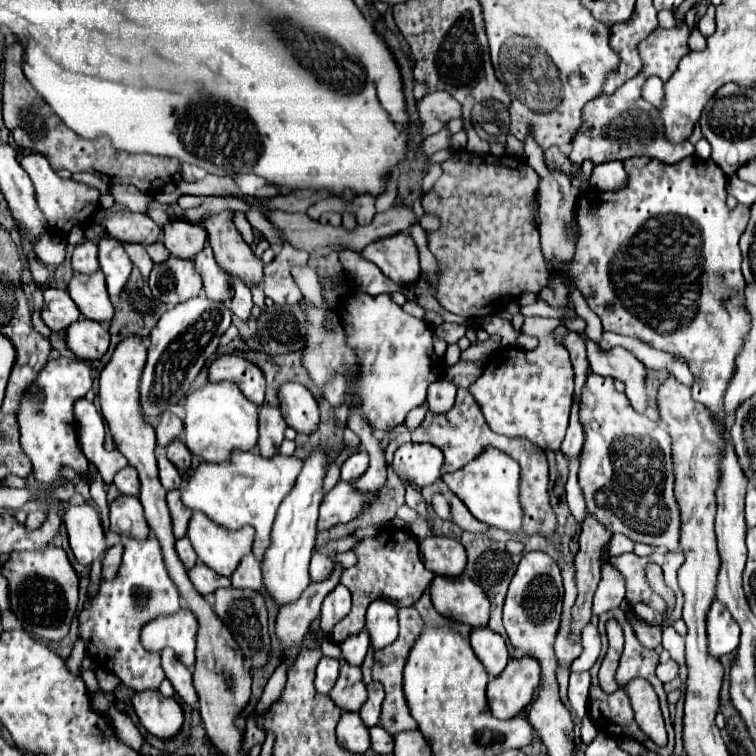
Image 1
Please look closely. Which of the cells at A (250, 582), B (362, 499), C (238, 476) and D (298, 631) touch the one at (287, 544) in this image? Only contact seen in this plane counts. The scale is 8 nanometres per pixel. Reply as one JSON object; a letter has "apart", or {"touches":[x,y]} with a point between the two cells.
{"A":{"touches":[262,576]},"B":{"touches":[318,513]},"C":{"touches":[278,509]},"D":{"touches":[297,598]}}

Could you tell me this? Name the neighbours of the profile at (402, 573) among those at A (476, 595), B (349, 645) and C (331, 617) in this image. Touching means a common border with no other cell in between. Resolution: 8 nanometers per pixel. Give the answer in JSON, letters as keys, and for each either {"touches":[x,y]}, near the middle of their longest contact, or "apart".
{"A":{"touches":[430,583]},"B":{"touches":[351,634]},"C":{"touches":[350,606]}}

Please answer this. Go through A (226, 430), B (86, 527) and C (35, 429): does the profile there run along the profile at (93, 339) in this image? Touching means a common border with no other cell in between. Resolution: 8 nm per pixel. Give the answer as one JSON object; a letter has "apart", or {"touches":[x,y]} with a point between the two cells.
{"A":"apart","B":"apart","C":{"touches":[82,360]}}

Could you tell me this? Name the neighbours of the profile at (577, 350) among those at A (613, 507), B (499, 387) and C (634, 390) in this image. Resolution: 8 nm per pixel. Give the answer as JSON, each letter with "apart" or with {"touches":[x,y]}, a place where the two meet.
{"A":{"touches":[584,382]},"B":{"touches":[571,365]},"C":{"touches":[585,350]}}

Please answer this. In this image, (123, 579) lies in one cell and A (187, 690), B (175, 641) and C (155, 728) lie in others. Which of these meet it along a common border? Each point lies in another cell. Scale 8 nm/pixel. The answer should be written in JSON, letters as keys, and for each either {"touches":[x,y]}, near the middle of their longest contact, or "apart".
{"A":{"touches":[161,666]},"B":{"touches":[148,623]},"C":{"touches":[147,689]}}

